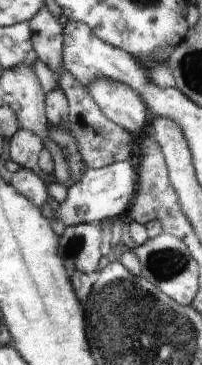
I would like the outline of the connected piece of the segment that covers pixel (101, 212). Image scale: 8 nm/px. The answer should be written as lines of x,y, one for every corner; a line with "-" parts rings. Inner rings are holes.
127,161
115,162
101,168
87,168
84,175
80,177
80,181
68,188
65,202
58,204
54,219
62,221
66,227
78,225
78,223
91,224
100,223
102,219
111,220
112,217
117,217
120,213
124,213
126,205
130,203
130,199
136,193
136,169

